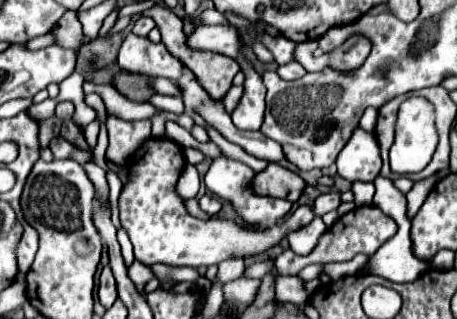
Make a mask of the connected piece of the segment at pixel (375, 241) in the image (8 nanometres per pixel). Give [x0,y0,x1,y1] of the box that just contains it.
[276,206,398,274]

